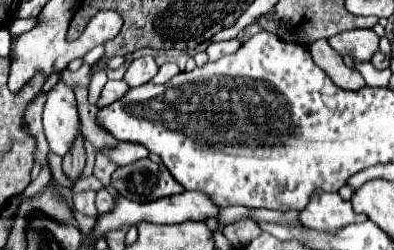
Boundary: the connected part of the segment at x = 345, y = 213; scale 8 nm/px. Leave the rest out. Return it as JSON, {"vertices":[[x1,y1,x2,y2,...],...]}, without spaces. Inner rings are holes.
{"vertices":[[317,190,307,206,299,212,299,220,303,226,313,230,325,230,325,232,337,232,339,228,353,224,353,222,365,222,365,214,357,214,351,208,351,202,343,200,337,192,323,192]]}

